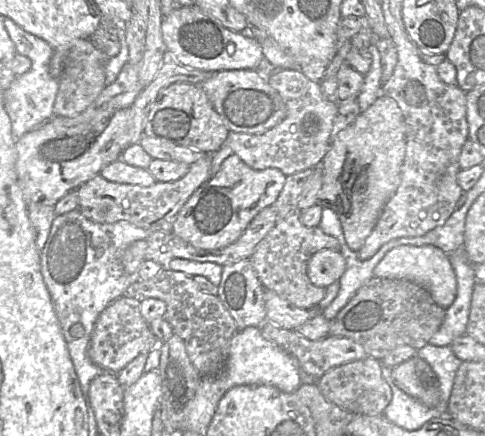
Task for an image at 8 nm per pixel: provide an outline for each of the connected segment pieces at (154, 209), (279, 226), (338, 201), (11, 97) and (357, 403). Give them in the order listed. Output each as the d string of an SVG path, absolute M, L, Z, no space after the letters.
M207 154L194 164L188 172L173 182L155 182L151 186L140 186L111 182L100 174L77 188L78 209L89 220L96 223L127 221L147 230L170 230L172 220L193 192L207 182L211 174L211 154Z
M309 168L287 176L284 187L274 202L277 212L275 226L257 244L249 257L265 289L274 291L281 298L302 309L317 307L326 295L325 288L317 287L310 282L307 275L308 261L320 250L331 249L337 252L341 250L340 243L335 237L325 234L318 226L308 228L300 220L298 199L313 171L313 168Z
M380 95L330 143L320 168L322 186L317 205L333 210L341 222L348 247L358 252L374 229L379 216L401 182L406 152L406 129L397 102Z
M8 17L4 18L4 25L17 53L28 57L32 64L27 72L16 76L4 91L4 107L11 120L13 136L18 139L54 116L53 107L59 89L59 80L49 73L49 62L54 52L51 45L26 32Z
M371 357L347 362L328 370L318 379L317 385L326 400L356 415L382 415L392 399L390 386L382 377L381 362Z

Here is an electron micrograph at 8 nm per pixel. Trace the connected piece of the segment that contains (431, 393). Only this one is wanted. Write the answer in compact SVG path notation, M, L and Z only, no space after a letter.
M414 356L392 368L391 377L397 387L425 406L436 408L439 405L439 381L425 360Z

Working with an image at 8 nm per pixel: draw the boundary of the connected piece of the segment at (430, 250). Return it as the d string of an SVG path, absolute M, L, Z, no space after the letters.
M405 245L392 249L374 268L373 275L377 278L402 279L415 282L425 287L434 301L446 310L454 302L457 295L457 279L449 255L432 245Z

